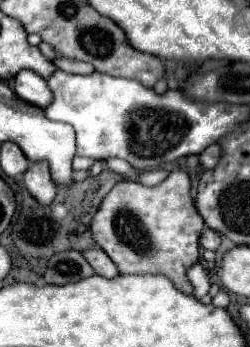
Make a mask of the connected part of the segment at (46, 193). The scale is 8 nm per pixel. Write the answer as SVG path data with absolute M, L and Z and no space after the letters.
M35 162L23 174L23 182L33 198L37 198L43 206L51 204L57 194L57 184L51 180L51 172L47 162Z

